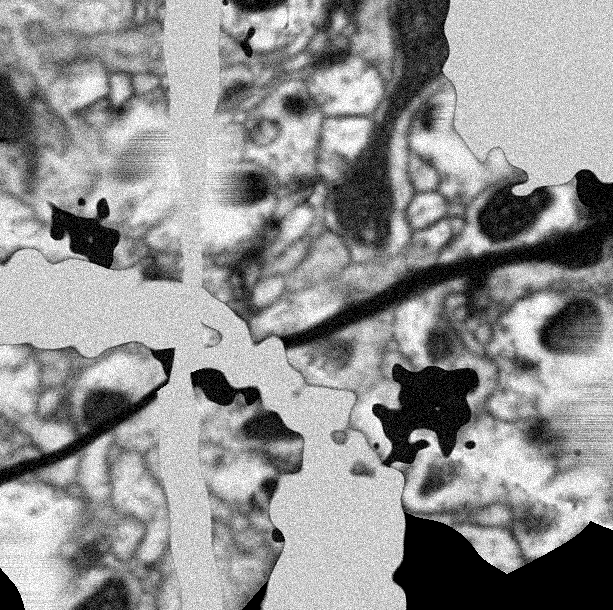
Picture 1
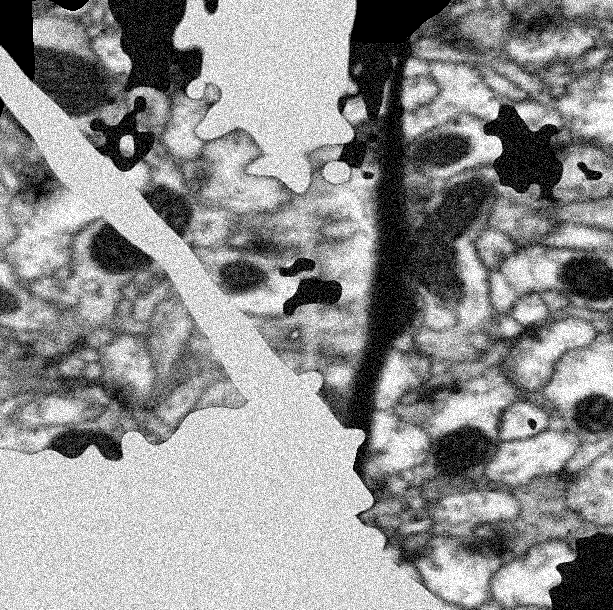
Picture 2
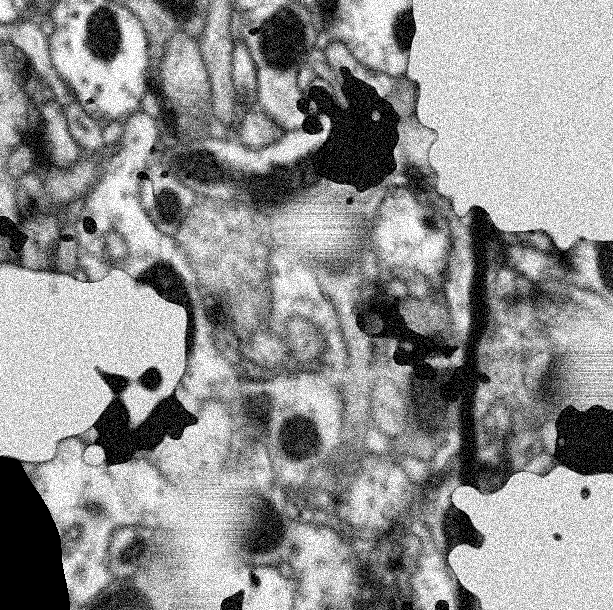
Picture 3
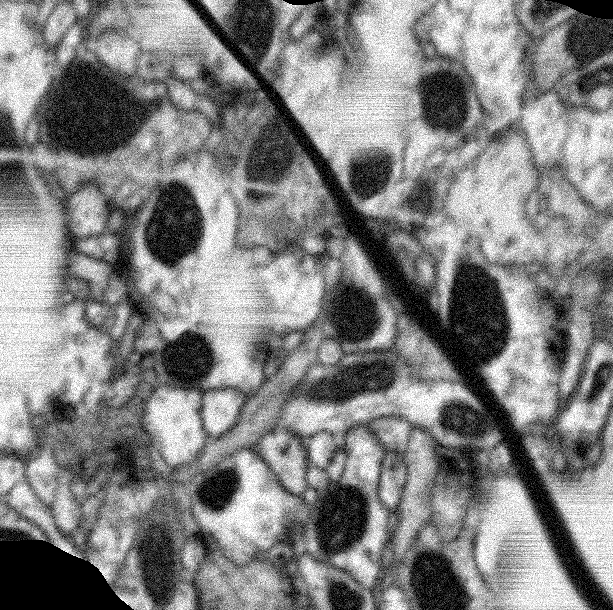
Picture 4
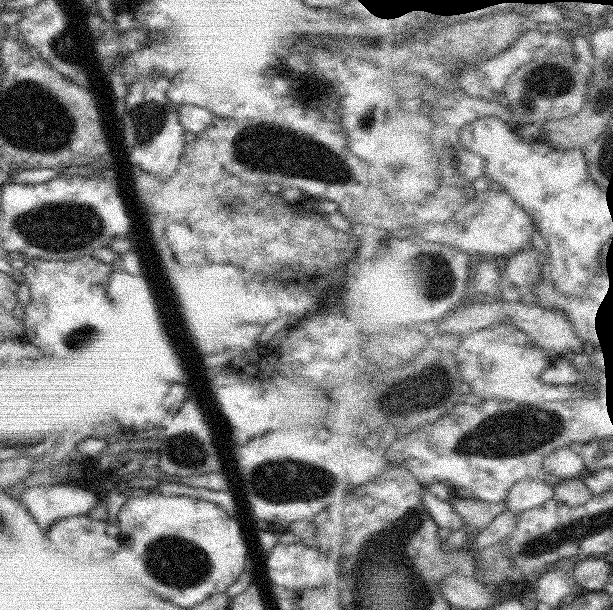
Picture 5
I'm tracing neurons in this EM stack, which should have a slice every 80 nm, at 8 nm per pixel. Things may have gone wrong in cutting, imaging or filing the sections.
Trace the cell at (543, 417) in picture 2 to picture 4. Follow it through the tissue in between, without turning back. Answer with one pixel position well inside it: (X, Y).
(221, 408)

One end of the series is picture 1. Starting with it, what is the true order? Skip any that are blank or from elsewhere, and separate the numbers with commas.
1, 5, 4, 3, 2

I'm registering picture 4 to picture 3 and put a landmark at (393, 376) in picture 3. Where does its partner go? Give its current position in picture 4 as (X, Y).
(304, 183)

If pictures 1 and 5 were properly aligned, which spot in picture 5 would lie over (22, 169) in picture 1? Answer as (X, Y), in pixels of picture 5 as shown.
(408, 534)

